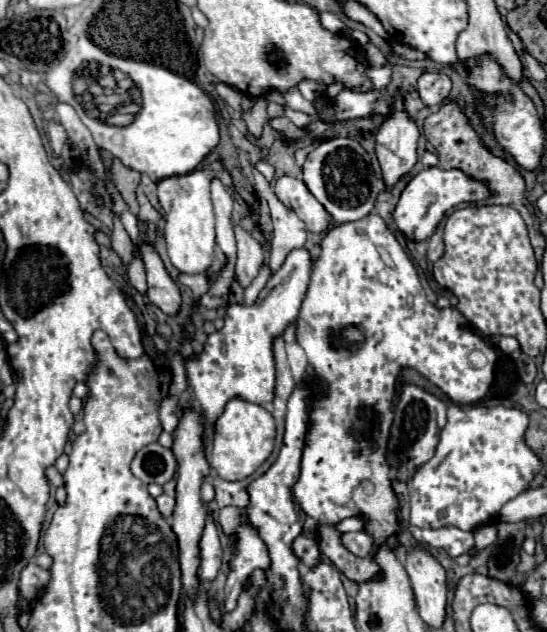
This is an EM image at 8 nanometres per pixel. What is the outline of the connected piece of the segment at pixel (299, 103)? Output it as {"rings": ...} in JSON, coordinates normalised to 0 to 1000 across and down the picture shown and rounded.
{"rings":[[[537,139],[537,142],[527,142],[527,146],[514,146],[514,149],[521,155],[525,169],[537,171],[537,174],[545,174],[545,177],[556,177],[556,180],[563,180],[563,184],[570,184],[570,187],[581,187],[581,177],[578,177],[574,165],[563,161],[563,158],[556,158],[556,152],[552,152],[541,139]]]}

